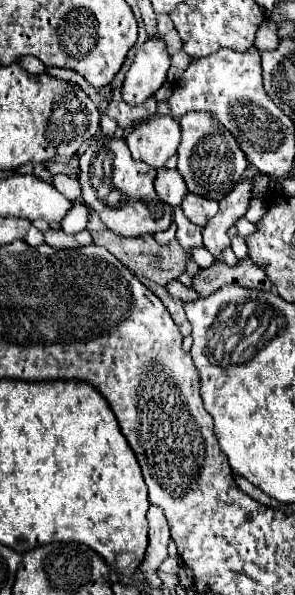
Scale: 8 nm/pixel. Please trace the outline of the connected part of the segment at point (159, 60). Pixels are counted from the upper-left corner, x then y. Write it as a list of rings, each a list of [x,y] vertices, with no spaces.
[[[160,36],[148,38],[146,44],[136,52],[134,64],[126,72],[122,98],[130,104],[142,104],[146,98],[154,96],[154,92],[166,82],[166,74],[170,68],[170,54]]]

